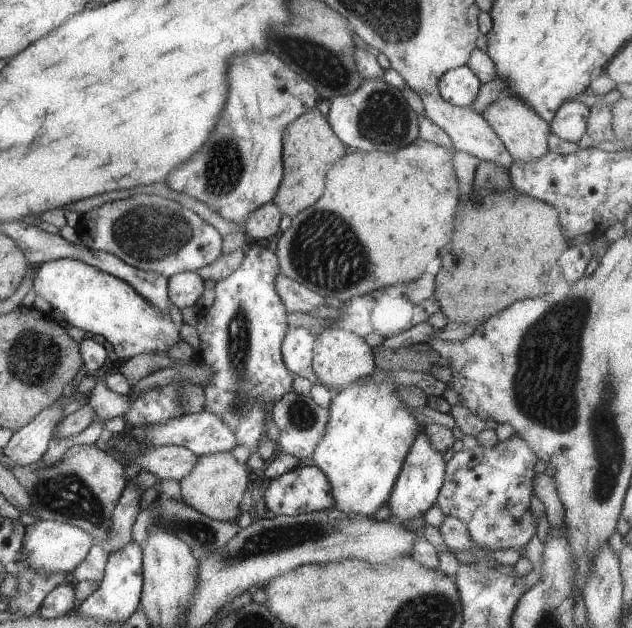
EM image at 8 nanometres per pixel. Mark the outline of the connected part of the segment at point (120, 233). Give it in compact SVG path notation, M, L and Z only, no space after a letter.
M138 194L107 202L81 214L75 230L86 248L108 252L134 268L156 272L166 278L186 271L197 272L223 255L223 238L214 226L200 218L196 212L160 195Z

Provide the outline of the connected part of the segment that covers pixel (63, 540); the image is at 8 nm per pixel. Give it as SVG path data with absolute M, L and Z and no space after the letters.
M42 520L26 526L25 537L20 548L20 558L24 558L32 568L46 572L48 576L52 572L70 573L79 565L93 545L92 536L80 528L60 522Z

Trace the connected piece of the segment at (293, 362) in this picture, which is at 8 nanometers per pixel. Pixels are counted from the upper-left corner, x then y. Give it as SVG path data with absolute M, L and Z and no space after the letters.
M289 327L281 346L281 355L293 376L313 380L312 359L316 337L304 327Z

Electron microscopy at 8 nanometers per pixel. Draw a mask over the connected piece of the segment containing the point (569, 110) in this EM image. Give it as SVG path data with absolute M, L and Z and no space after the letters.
M566 101L549 122L551 133L567 142L577 144L585 135L590 108L580 101Z

